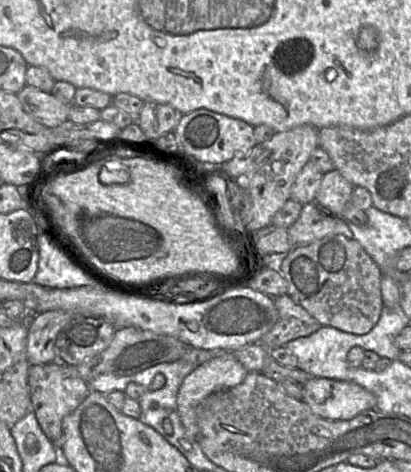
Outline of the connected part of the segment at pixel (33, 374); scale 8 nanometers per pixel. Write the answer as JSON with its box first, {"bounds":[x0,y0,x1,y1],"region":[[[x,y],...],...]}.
{"bounds":[28,361,91,445],"region":[[[54,361],[43,365],[30,365],[28,369],[28,386],[31,400],[31,410],[46,434],[55,445],[62,437],[62,421],[72,413],[91,391],[88,383],[71,366],[61,361]]]}

